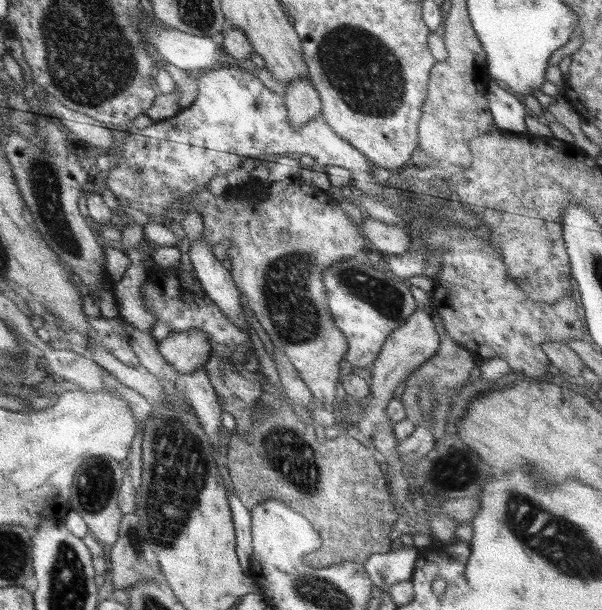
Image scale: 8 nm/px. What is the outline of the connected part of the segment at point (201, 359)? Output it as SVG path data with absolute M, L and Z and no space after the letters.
M201 328L174 332L158 342L158 352L170 367L186 375L209 364L211 346L208 339L209 334Z

